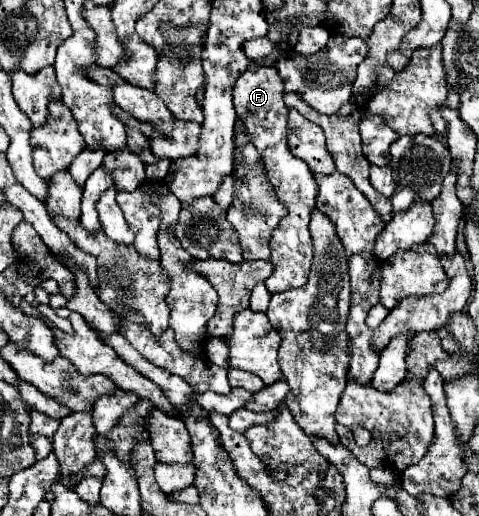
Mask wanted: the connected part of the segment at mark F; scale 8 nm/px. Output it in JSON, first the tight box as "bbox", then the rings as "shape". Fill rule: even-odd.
{"bbox":[233,64,319,294],"shape":[[[251,64],[249,70],[243,72],[233,86],[233,104],[235,104],[237,116],[241,116],[247,126],[251,142],[255,144],[255,148],[259,150],[259,154],[265,162],[265,170],[277,190],[279,200],[285,202],[285,206],[287,206],[285,218],[277,224],[277,228],[273,230],[273,236],[271,236],[271,244],[269,244],[271,246],[271,264],[275,268],[273,268],[273,274],[265,280],[265,286],[271,294],[279,294],[279,292],[293,290],[293,288],[303,288],[307,284],[307,278],[311,272],[311,262],[313,262],[313,242],[311,242],[311,232],[309,232],[309,220],[315,210],[315,200],[317,200],[319,188],[317,188],[317,182],[315,182],[313,174],[309,172],[307,164],[303,160],[295,158],[291,154],[291,150],[287,150],[287,112],[289,112],[289,108],[283,102],[283,80],[279,78],[279,74],[275,74],[275,68]]]}

